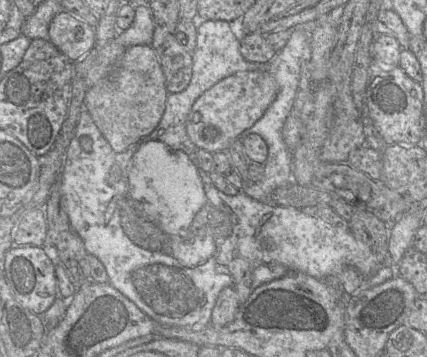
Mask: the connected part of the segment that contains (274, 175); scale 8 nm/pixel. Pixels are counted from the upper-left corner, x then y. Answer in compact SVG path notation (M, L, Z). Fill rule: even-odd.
M207 20L203 21L197 28L197 43L196 48L192 54L193 60L193 71L192 77L188 86L179 93L169 93L166 100L166 108L163 116L157 125L157 127L147 136L142 138L138 143L133 144L127 150L122 153L116 153L111 148L110 144L104 138L100 130L95 125L92 117L86 109L83 109L79 116L79 121L75 131L75 135L71 140L66 154L64 164L60 173L61 178L61 189L60 194L62 197L63 207L68 215L71 229L74 230L83 240L87 253L97 257L106 269L109 283L132 301L141 311L147 316L156 321L157 323L165 326L179 326L191 330L199 330L210 324L211 313L219 293L226 287L233 288L238 297L238 304L244 303L250 294L260 285L269 283L273 280L279 279L290 272L302 272L317 279L323 280L328 277L340 276L343 268L350 266L355 268L365 278L373 275L377 270L384 266L385 262L379 262L376 254L363 242L357 240L351 231L347 228L340 228L333 226L326 221L322 220L318 216L309 214L301 209L295 207L279 206L273 203L269 203L270 195L279 187L282 187L293 180L293 153L287 148L283 135L282 129L284 123L290 114L293 105L296 100L296 95L299 89L300 76L303 66L310 61L311 58L311 35L308 30L303 27L294 27L291 30L291 36L286 46L277 53L277 55L268 63L253 63L247 61L240 52L240 42L243 31L237 31L233 23L221 20ZM258 69L267 70L270 72L277 84L278 93L275 100L266 110L264 115L249 129L242 133L242 137L246 137L250 133L260 134L267 142L269 153L266 163L264 163L264 175L261 180L253 182L251 186L246 186L243 191L240 191L236 195L227 195L216 188L213 184L208 172L205 172L198 161L197 146L190 140L186 131L186 122L191 112L192 106L195 101L208 89L214 86L222 79L245 71L254 71ZM83 136L89 136L93 140L93 149L91 152L86 153L82 150L80 145L80 139ZM113 164L118 165L121 169L120 179L115 185L111 186L108 184L107 179L110 173L110 169Z

